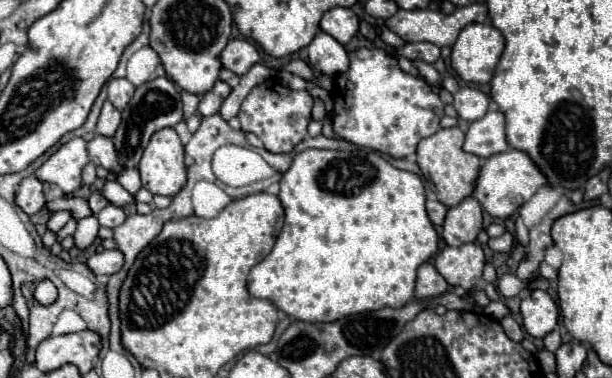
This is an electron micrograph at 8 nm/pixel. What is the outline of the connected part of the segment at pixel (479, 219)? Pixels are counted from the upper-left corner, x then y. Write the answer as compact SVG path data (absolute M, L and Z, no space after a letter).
M473 196L465 198L455 208L449 208L443 224L443 238L449 246L475 242L481 230L483 230L483 208Z

